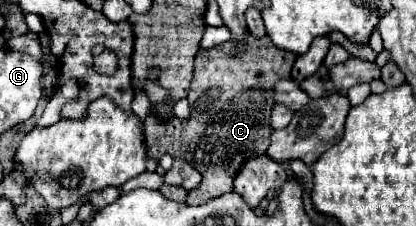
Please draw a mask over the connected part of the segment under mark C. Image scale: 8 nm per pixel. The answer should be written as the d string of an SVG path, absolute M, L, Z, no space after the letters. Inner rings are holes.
M267 35L247 37L243 43L225 43L197 57L197 73L187 95L191 105L189 119L161 121L155 111L147 113L145 137L147 153L159 163L163 155L183 159L201 173L199 189L191 189L187 205L203 205L227 191L233 191L233 179L245 159L263 155L269 147L273 89L279 81L291 79L291 69L297 55L279 49ZM241 47L241 51L237 51Z

